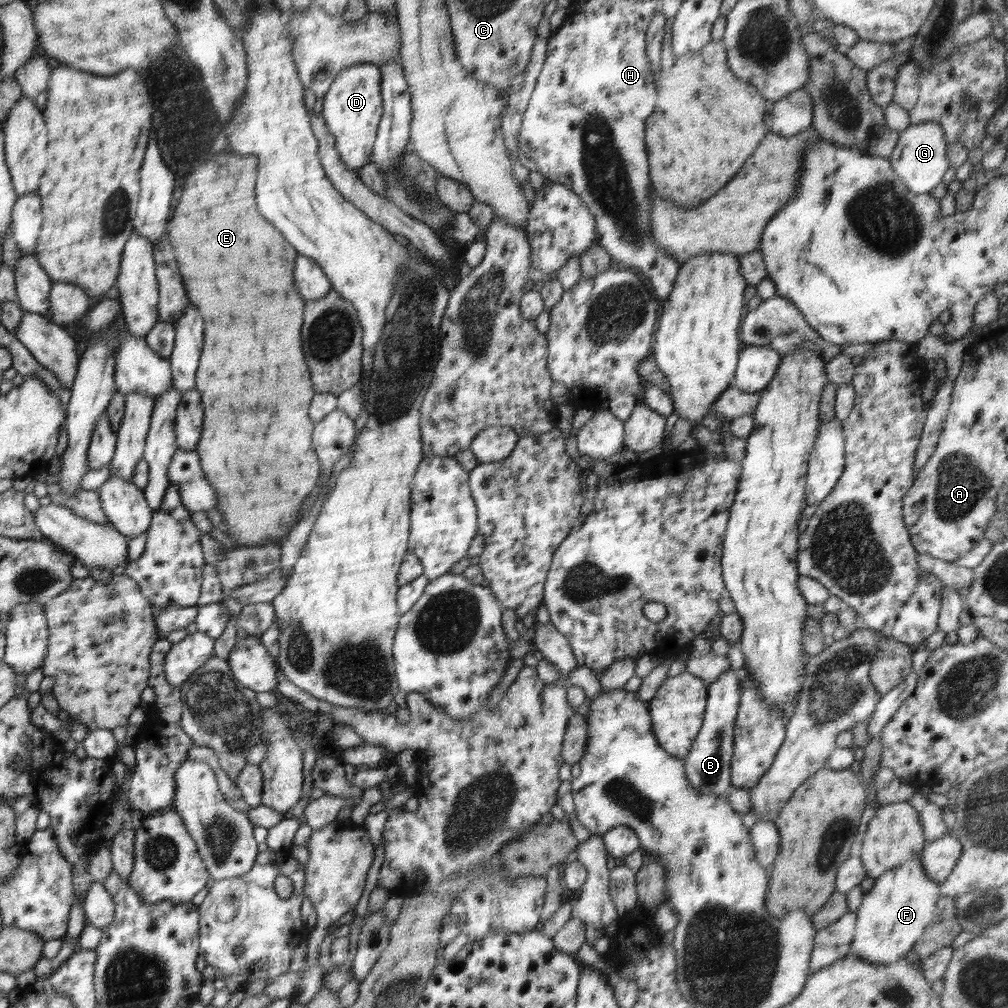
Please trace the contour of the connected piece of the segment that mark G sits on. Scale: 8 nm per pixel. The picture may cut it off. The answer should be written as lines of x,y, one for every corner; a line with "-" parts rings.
938,123
911,124
904,132
900,132
898,142
888,158
889,164
914,194
929,193
943,182
942,176
950,168
947,157
949,145
945,139
945,132

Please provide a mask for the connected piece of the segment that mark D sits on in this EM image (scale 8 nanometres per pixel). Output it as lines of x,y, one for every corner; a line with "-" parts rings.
374,63
352,65
338,73
338,76
323,96
324,108
322,108
321,116
325,120
328,130
334,136
334,147
340,153
340,161
346,164
346,169
350,169
350,171
354,171
356,174
360,174
360,167
364,166
364,163
368,163
370,156
373,155
373,146
376,140
379,122
383,114
380,80
382,80
382,73
380,73
380,67
378,65

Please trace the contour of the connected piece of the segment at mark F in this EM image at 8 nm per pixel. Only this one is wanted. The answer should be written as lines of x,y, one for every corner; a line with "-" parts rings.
922,850
902,862
900,866
888,870
875,879
874,886
862,897
862,902
856,913
855,932
851,945
850,955
856,959
872,965
888,965
906,958
908,952
913,950
913,945
920,939
924,929
928,927
934,916
936,903
941,897
939,883
928,878
922,868

